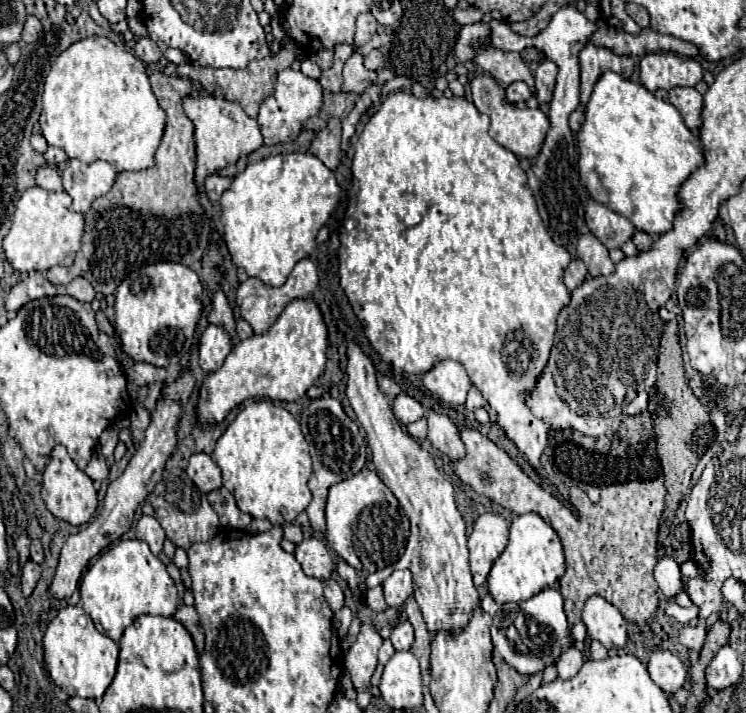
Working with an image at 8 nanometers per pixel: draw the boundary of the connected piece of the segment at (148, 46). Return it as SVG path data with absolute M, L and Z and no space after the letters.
M141 37L141 39L137 41L135 53L137 53L137 57L139 57L141 61L145 61L145 63L157 63L157 61L163 57L163 51L161 51L161 49L155 45L155 41L149 39L149 37Z

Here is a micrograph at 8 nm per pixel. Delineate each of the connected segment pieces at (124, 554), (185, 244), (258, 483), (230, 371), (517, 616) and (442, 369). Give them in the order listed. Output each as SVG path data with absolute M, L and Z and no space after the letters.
M125 539L125 541L117 541L113 543L107 551L103 551L95 563L89 565L87 573L81 579L79 585L79 593L81 593L81 603L83 603L83 611L91 617L96 629L111 637L113 641L119 641L123 631L129 627L129 621L133 621L139 615L163 615L163 617L171 617L173 611L177 611L177 587L173 583L173 579L169 577L165 565L151 553L149 545L145 541L139 539Z
M159 71L149 75L149 79L159 105L167 113L167 127L155 155L155 165L145 169L141 173L143 177L137 177L137 171L119 173L113 189L91 205L91 209L85 213L85 235L77 263L69 267L51 267L49 271L45 271L47 279L57 287L67 285L75 277L85 277L93 285L93 289L101 291L103 295L109 295L115 293L117 285L125 279L125 275L129 275L137 267L155 263L155 257L157 263L181 263L187 257L187 265L195 265L201 261L201 255L205 255L209 247L209 217L199 205L197 189L193 185L193 123L181 107L181 99L193 93L191 81L167 77Z
M253 401L243 407L219 437L211 457L223 471L223 487L235 495L239 509L255 519L269 519L273 525L291 523L311 501L307 487L311 477L307 441L299 421L271 401Z
M293 299L263 335L239 341L227 355L223 367L209 373L201 393L197 415L201 425L213 425L249 397L271 401L299 401L305 391L323 375L327 353L327 325L313 299Z
M545 589L521 603L501 605L491 623L491 639L503 661L521 675L541 673L547 665L555 665L571 647L583 651L583 641L571 639L571 627L563 611L563 595L557 589Z
M441 361L423 375L423 385L449 407L463 405L471 389L467 371L459 361Z

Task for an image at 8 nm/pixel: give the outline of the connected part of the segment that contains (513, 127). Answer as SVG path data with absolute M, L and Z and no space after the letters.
M477 75L469 81L471 85L471 95L473 95L473 103L481 113L487 113L491 117L491 127L489 127L489 135L503 145L505 149L509 149L511 153L515 153L517 157L525 157L525 159L533 159L539 155L543 139L547 135L549 129L549 119L541 109L519 109L513 107L509 103L505 103L505 89L491 77L491 75Z

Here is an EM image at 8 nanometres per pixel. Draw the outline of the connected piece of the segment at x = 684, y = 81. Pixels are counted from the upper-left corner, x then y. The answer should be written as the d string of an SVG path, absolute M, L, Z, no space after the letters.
M647 53L639 63L641 83L649 91L695 87L703 79L703 67L697 59L675 53Z

